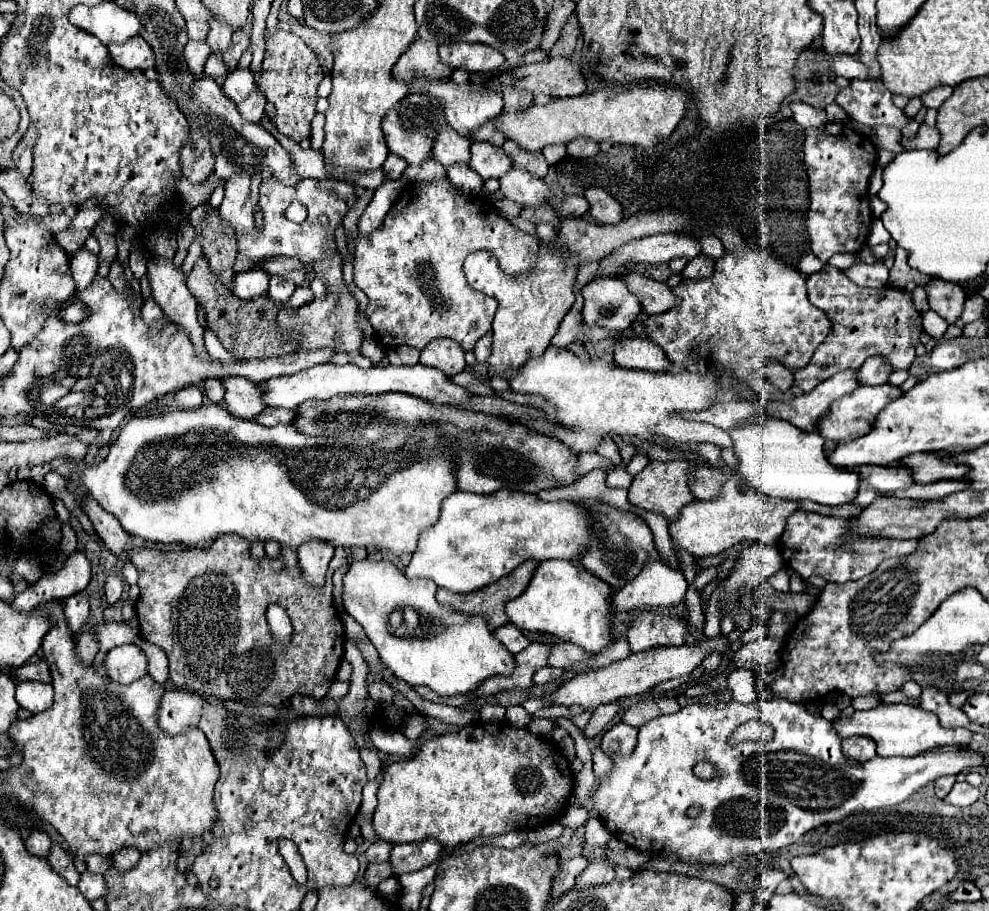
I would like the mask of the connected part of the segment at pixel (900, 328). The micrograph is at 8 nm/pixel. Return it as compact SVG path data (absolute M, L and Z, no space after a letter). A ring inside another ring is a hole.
M825 266L807 278L809 300L817 308L825 310L831 318L831 332L825 342L815 350L811 362L793 372L793 384L803 392L811 392L819 382L831 378L841 370L857 370L865 358L881 354L885 356L893 370L909 368L915 360L915 348L921 336L921 314L911 302L911 292L897 290L891 286L865 288L855 284L845 276L843 270L835 266Z

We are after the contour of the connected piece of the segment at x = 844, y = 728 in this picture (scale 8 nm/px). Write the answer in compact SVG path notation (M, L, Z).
M879 704L871 710L855 712L851 718L843 718L835 722L835 730L841 738L861 734L869 736L877 742L879 756L917 756L919 752L939 748L939 746L965 746L971 744L973 732L967 728L943 730L936 714L925 712L917 706L909 704Z

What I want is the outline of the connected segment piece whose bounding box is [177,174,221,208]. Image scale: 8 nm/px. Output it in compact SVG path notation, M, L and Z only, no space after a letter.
M211 174L203 184L195 186L191 182L187 182L185 178L179 178L179 184L177 184L177 192L181 196L181 200L185 204L189 204L191 208L199 206L199 204L205 204L213 192L213 186L221 184L221 180L215 180L215 174Z

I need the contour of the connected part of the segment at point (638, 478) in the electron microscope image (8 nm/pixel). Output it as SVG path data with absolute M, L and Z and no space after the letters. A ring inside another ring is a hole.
M651 460L639 474L633 476L633 484L629 488L629 502L637 508L663 514L667 522L675 522L681 508L695 500L691 490L691 462L689 460L671 460L671 462L657 462Z

